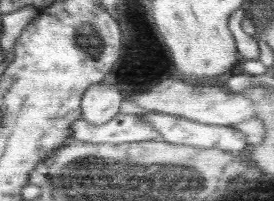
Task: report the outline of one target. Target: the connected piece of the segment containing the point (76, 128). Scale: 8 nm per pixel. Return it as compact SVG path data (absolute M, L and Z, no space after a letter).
M116 114L112 120L108 120L108 124L106 122L104 124L90 124L81 117L70 126L70 131L74 134L70 134L70 138L66 142L70 142L70 140L88 140L92 144L122 144L122 142L142 142L142 140L160 138L160 132L156 132L148 122L138 118L138 114Z

